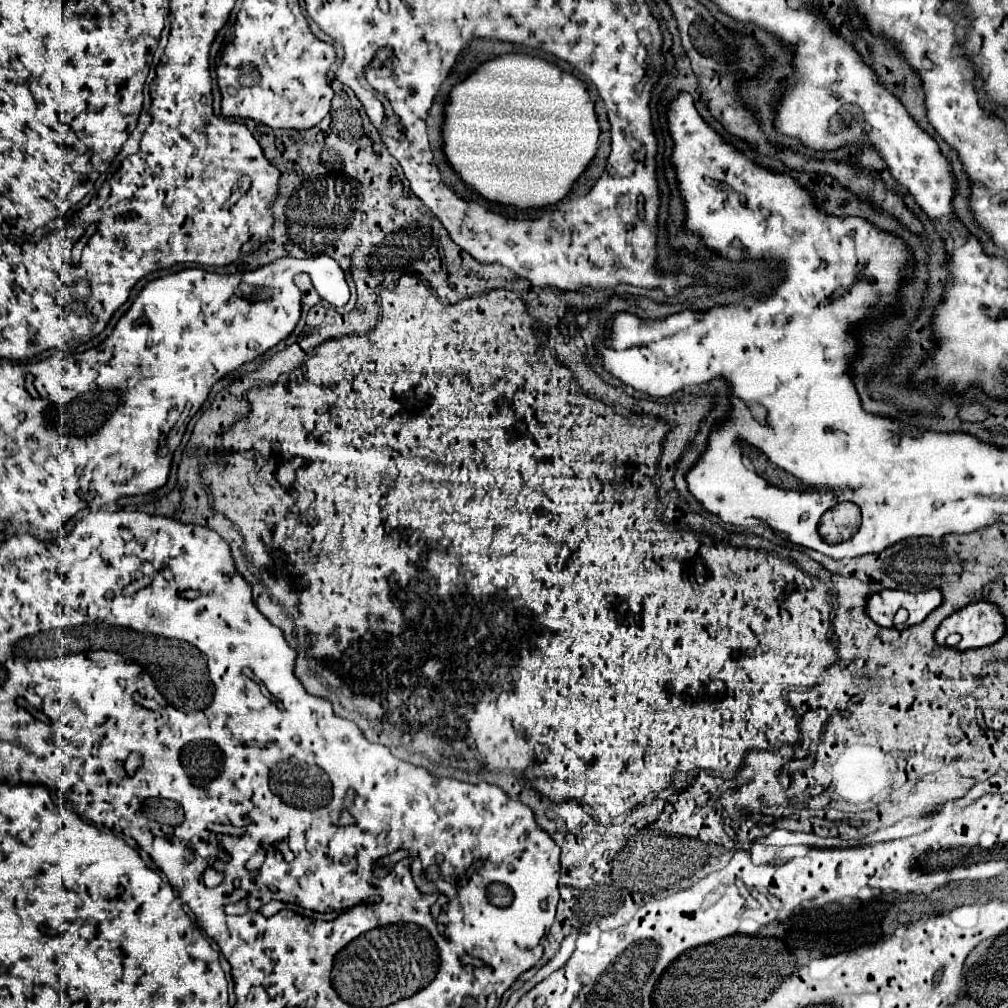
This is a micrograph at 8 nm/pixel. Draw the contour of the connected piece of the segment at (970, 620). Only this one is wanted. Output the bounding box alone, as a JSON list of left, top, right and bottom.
[936,601,1006,651]

